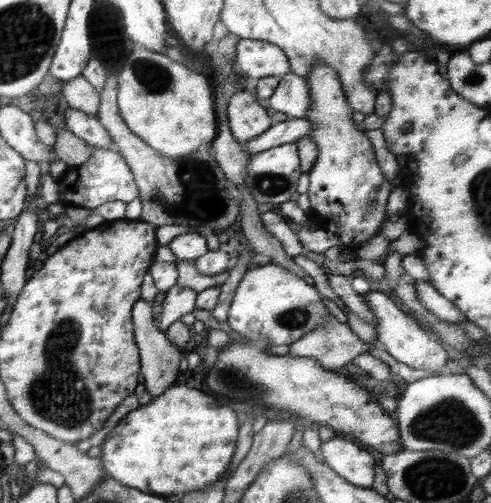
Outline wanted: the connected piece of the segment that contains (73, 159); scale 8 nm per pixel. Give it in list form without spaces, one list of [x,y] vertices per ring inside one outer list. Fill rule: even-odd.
[[[66,128],[57,129],[57,137],[52,151],[59,160],[64,161],[68,167],[84,164],[92,154],[93,146],[82,138],[78,138]]]

